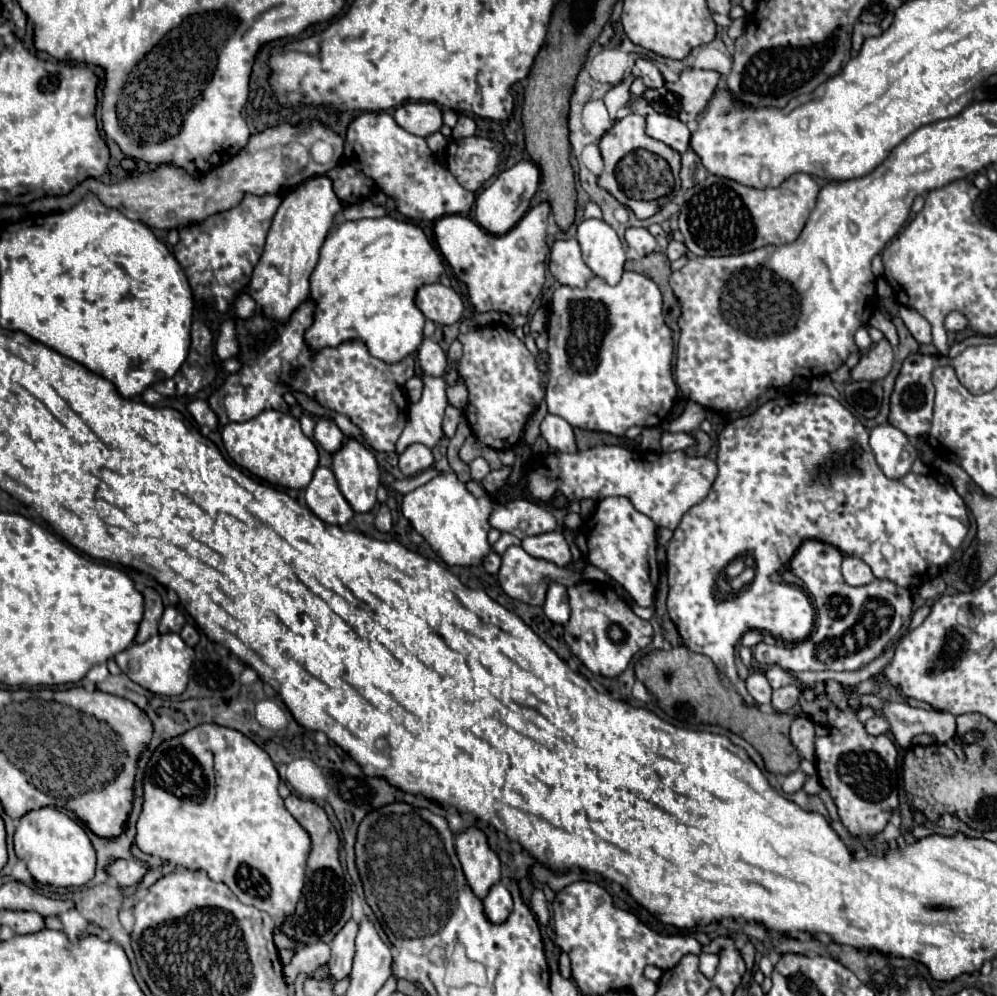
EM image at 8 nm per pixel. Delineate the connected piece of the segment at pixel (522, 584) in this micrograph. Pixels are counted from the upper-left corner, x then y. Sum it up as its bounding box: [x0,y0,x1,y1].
[499,546,559,606]

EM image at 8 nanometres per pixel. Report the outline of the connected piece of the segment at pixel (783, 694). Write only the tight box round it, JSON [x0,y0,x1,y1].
[773,686,801,712]

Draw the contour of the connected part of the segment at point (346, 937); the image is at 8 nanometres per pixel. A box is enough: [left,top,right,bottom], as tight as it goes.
[327,920,357,980]

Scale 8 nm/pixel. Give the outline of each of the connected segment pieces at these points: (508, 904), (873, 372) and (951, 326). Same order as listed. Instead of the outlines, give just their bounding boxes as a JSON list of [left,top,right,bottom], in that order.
[[483,884,513,924],[851,338,893,380],[945,312,967,332]]

